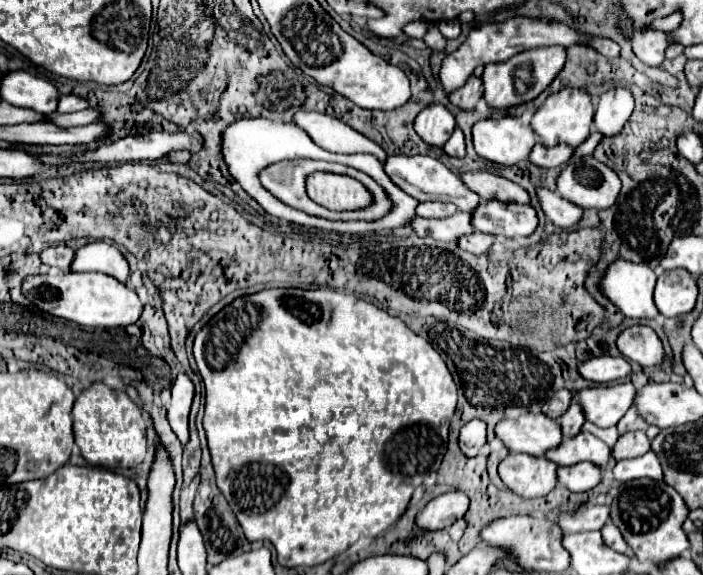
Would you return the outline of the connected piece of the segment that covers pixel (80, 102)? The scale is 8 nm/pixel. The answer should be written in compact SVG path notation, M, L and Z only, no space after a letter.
M67 94L67 96L59 98L57 112L65 114L65 112L77 112L77 110L85 110L85 108L89 108L89 104L83 98L79 98L75 94Z

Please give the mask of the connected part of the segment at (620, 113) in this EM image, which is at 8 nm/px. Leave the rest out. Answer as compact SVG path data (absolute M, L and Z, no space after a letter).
M613 88L599 96L599 104L595 110L593 126L603 136L615 136L623 130L623 124L631 116L633 96L627 88Z

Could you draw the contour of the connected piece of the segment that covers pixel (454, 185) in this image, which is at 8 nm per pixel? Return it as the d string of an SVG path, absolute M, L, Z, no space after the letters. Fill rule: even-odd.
M389 156L385 162L385 172L391 176L391 180L395 180L395 184L399 184L399 188L403 188L403 192L417 198L419 202L445 200L453 202L459 210L473 212L481 200L473 190L463 184L457 174L453 174L441 160L431 156Z

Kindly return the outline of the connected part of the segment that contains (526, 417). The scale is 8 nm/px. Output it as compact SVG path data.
M523 414L515 420L501 420L495 426L495 436L513 452L543 456L545 450L559 446L563 440L559 422L545 414Z

